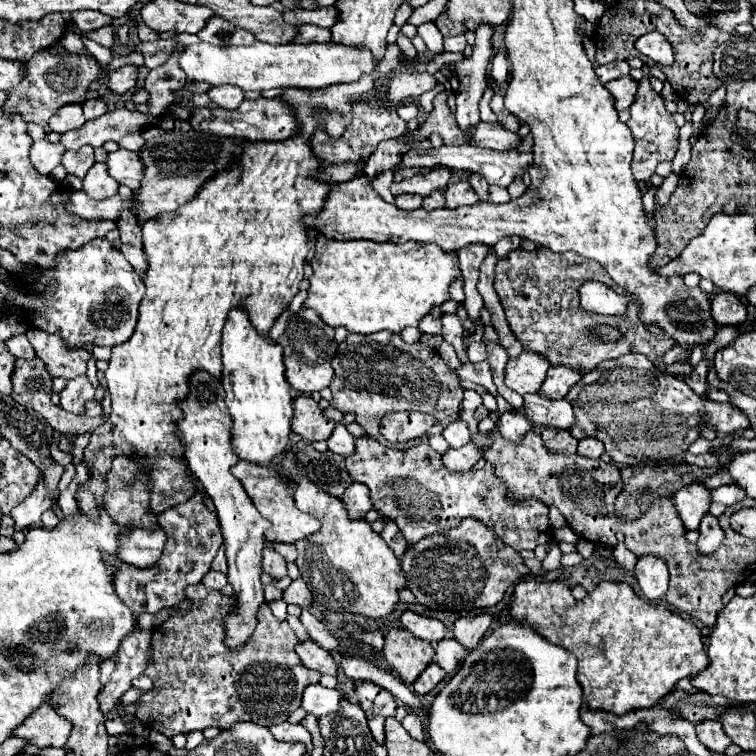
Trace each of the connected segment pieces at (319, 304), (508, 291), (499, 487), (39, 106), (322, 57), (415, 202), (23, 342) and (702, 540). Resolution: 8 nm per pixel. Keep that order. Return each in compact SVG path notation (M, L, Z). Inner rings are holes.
M317 234L315 256L311 260L313 276L309 278L309 290L305 306L313 308L319 318L333 328L347 328L357 334L373 334L381 330L401 332L407 326L417 326L419 320L429 314L431 306L439 306L449 300L449 284L461 274L455 252L445 252L435 244L375 244L371 240L327 240Z
M517 248L507 258L497 262L495 290L505 308L507 322L517 340L523 344L525 352L543 354L551 362L551 366L571 366L581 370L585 370L585 366L579 364L575 356L591 356L587 368L593 370L603 360L613 360L629 352L645 354L655 364L667 350L675 346L675 340L671 340L671 336L667 336L663 330L653 328L653 324L643 324L643 320L639 318L639 304L635 302L629 302L625 316L599 316L585 312L579 306L577 294L571 294L577 292L585 280L599 280L613 286L619 294L623 292L623 288L617 286L611 276L607 276L601 264L587 260L575 252L551 252L547 248L525 252L523 248ZM597 322L619 328L623 338L619 342L595 342L587 336L587 330Z
M365 434L355 440L355 454L347 458L347 470L355 482L369 486L373 508L377 508L383 518L395 520L409 544L415 544L431 534L449 532L465 518L481 520L517 552L535 550L537 546L551 542L553 534L547 506L537 500L509 504L505 500L505 486L495 476L495 470L489 462L481 470L449 474L445 468L441 468L441 456L435 454L429 444L417 444L401 452L381 446Z
M45 48L43 52L35 52L35 56L25 64L23 80L7 92L7 104L3 106L3 112L7 112L7 116L21 112L25 122L47 126L49 118L55 114L57 108L69 102L83 102L89 90L89 84L97 80L99 74L101 74L101 68L93 56L71 54L67 50L57 54L53 48ZM25 96L29 98L29 102L23 102Z
M197 42L185 46L179 54L179 66L187 74L189 82L205 82L211 86L233 84L243 92L263 92L271 88L325 88L337 82L353 82L361 74L375 70L369 50L349 48L335 42L325 44L265 44L255 42L251 46L213 46Z
M399 194L399 196L395 196L395 204L401 210L417 210L417 208L421 208L421 202L423 202L423 198L415 196L415 194Z
M19 334L19 336L9 338L5 344L7 344L9 352L11 352L15 358L21 358L21 360L33 360L33 358L35 358L35 350L33 350L33 346L29 344L29 340L25 338L25 334Z
M705 514L703 520L701 520L701 526L699 526L699 542L697 542L697 550L703 552L703 554L711 554L715 552L721 542L723 542L723 530L717 522L715 516L711 514Z

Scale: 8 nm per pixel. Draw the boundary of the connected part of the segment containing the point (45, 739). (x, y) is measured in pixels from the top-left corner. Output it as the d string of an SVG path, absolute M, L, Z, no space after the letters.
M43 702L17 730L15 738L29 740L37 748L61 748L71 734L71 724Z

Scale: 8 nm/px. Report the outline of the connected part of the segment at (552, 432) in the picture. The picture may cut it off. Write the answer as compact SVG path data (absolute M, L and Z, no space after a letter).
M545 428L541 438L545 448L550 452L564 454L575 454L577 452L577 440L569 434L569 430Z

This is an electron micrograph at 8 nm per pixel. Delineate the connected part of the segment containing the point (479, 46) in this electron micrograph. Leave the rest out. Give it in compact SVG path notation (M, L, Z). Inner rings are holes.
M481 24L479 30L475 30L473 54L455 64L455 72L459 76L455 118L463 130L469 130L479 122L477 104L487 90L487 68L493 58L493 46L491 46L493 34L495 26Z

